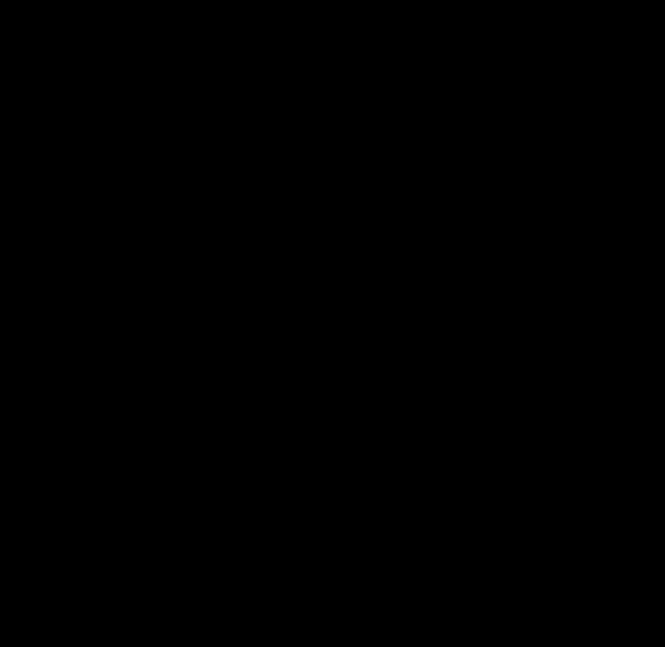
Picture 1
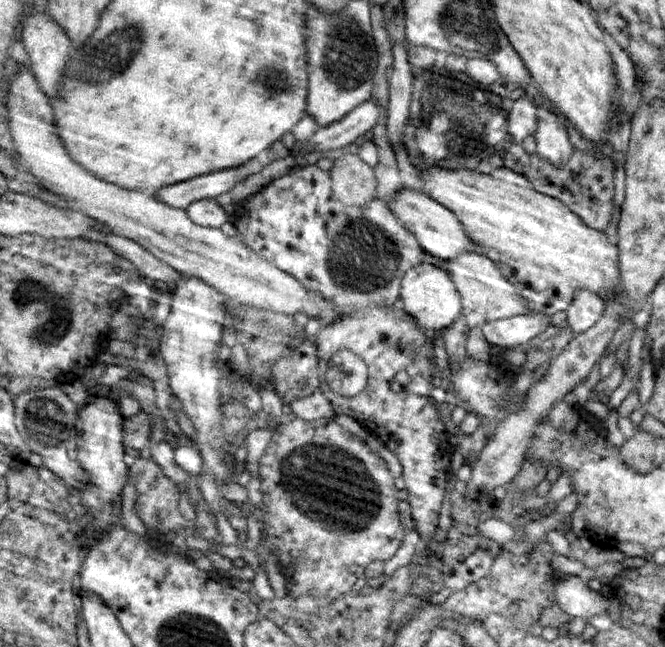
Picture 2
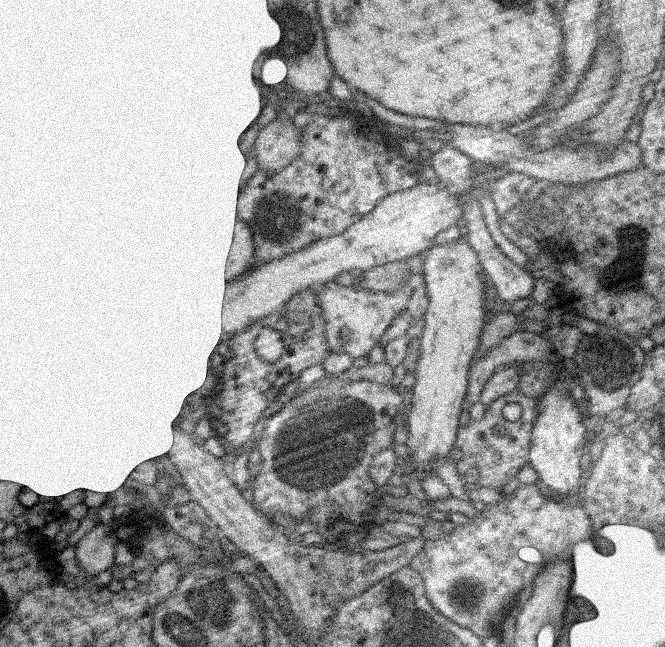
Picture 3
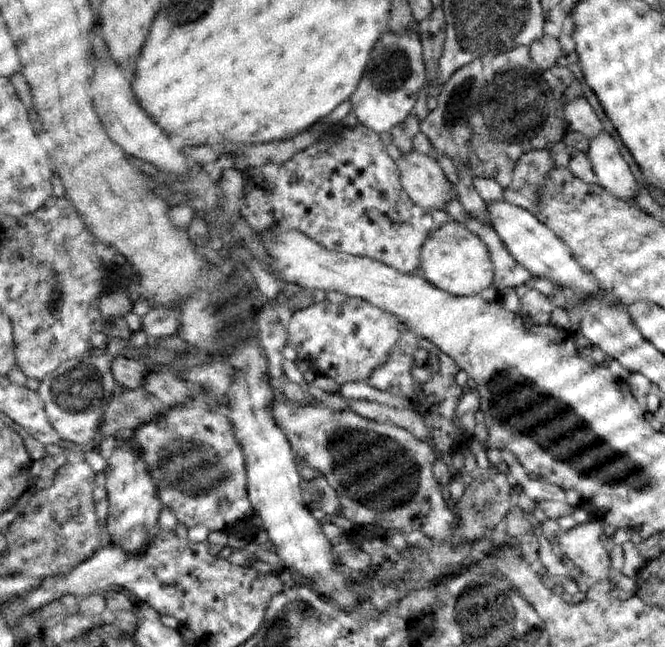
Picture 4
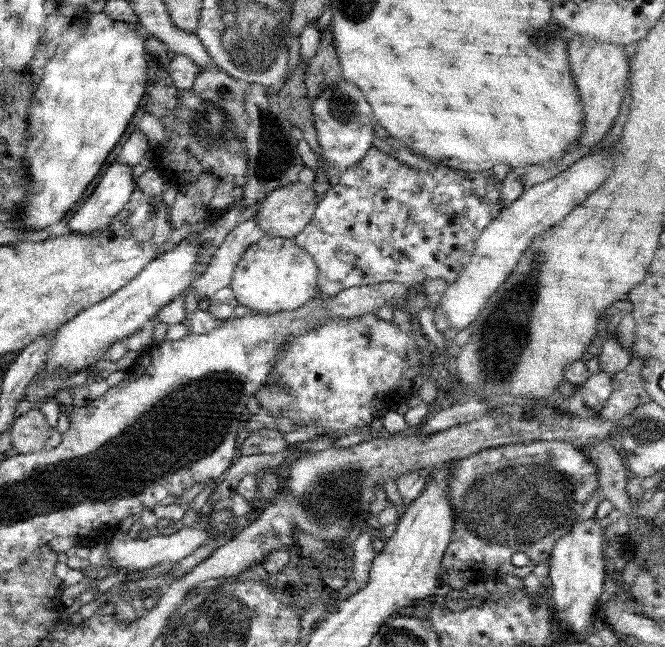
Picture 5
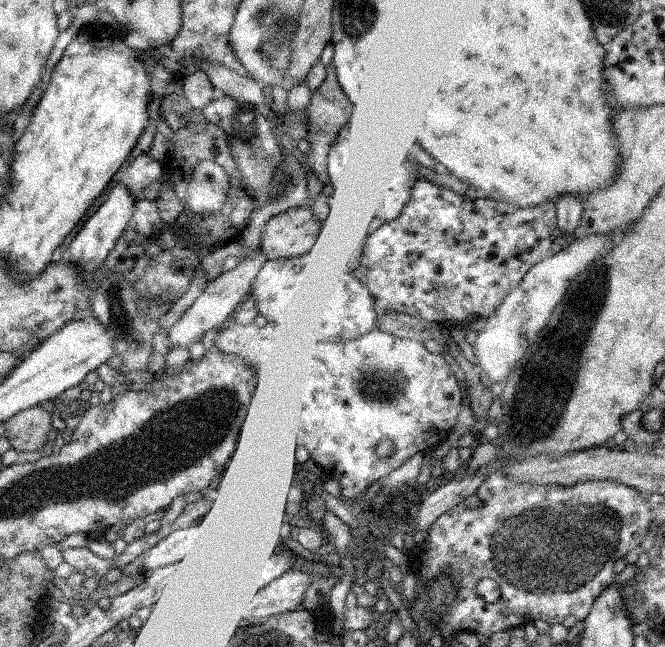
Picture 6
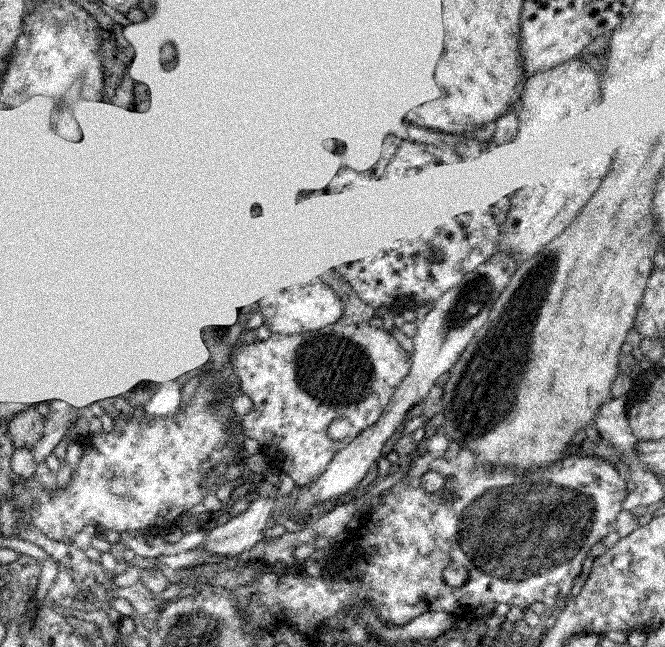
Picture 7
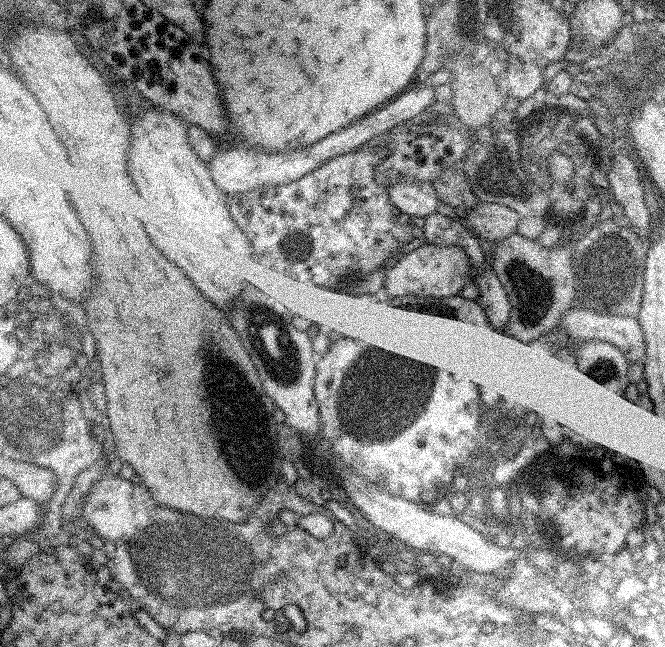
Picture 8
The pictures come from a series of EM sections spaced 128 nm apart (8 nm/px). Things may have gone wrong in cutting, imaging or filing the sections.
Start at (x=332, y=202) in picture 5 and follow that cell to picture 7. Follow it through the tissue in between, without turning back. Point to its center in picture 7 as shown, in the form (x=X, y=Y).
(x=404, y=249)

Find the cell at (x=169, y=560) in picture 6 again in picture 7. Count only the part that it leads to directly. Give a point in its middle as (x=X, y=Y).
(x=458, y=315)

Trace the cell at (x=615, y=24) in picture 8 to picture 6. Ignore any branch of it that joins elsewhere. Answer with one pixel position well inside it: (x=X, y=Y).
(x=155, y=14)

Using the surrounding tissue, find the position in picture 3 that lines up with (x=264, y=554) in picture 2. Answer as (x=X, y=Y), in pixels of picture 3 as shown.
(x=400, y=503)

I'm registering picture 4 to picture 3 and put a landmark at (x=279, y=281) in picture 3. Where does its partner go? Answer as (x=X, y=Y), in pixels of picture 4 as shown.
(x=405, y=302)

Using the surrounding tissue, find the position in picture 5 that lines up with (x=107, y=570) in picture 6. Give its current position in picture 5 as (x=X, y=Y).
(x=115, y=565)

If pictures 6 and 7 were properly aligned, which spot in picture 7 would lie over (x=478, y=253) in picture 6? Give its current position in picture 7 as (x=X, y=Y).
(x=435, y=240)

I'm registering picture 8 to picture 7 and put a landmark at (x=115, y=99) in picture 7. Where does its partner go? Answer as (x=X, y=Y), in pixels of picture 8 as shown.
(x=598, y=130)

